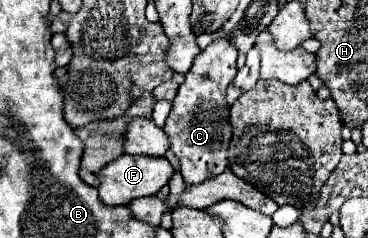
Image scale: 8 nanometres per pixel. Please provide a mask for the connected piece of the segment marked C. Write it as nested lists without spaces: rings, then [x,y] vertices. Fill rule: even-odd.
[[[218,39],[210,43],[206,49],[198,53],[188,71],[184,83],[180,85],[178,95],[172,101],[172,111],[166,119],[164,131],[170,137],[172,151],[180,159],[180,173],[188,185],[204,183],[206,179],[220,175],[228,169],[228,143],[232,139],[230,127],[230,107],[224,101],[226,89],[236,77],[236,47],[226,41]]]

